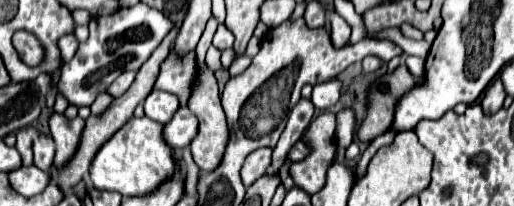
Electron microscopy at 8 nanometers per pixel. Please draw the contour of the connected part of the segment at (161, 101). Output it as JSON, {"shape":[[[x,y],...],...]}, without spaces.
{"shape":[[[153,90],[147,98],[145,98],[145,116],[167,124],[173,118],[173,112],[177,112],[179,108],[179,100],[177,96],[169,94],[169,92],[161,92],[161,90]]]}

